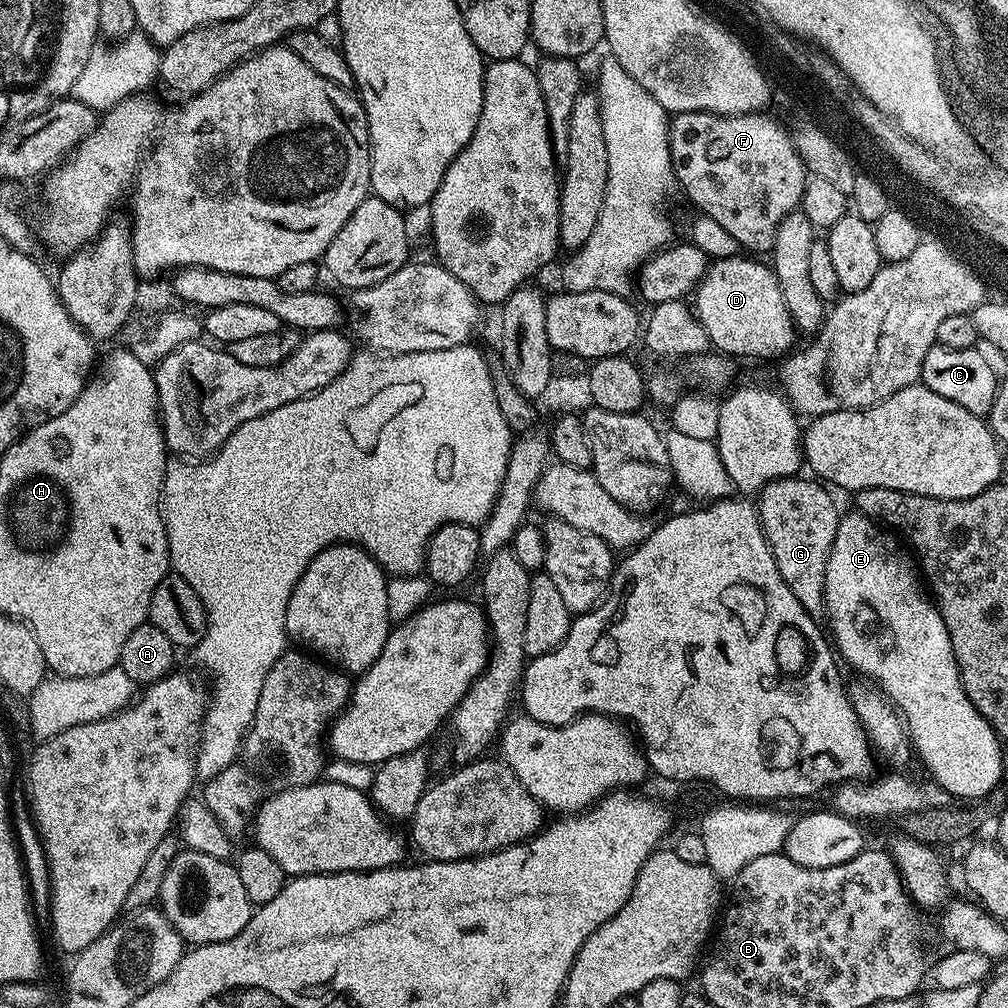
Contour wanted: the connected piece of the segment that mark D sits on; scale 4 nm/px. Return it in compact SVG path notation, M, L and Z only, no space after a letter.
M744 254L727 256L725 260L712 260L708 272L694 289L694 311L706 330L709 345L725 352L720 353L725 357L780 358L798 339L796 327L792 325L790 318L790 310L786 310L786 302L778 286L778 278L767 263L759 264L756 260L759 259L749 258Z

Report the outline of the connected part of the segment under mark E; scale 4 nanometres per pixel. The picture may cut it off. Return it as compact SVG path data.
M855 510L849 512L849 516L847 516L847 514L841 515L840 525L834 534L832 552L828 556L826 574L824 575L824 610L827 619L832 619L832 634L830 632L830 636L834 641L835 651L838 653L839 659L843 661L845 665L848 663L849 666L856 671L856 674L867 678L871 683L875 684L876 687L883 692L884 697L891 702L893 708L900 713L904 727L908 730L908 739L912 741L915 755L918 757L918 760L924 763L925 770L936 779L933 780L935 787L948 792L949 796L955 798L957 801L975 802L987 796L993 788L1001 783L1000 767L1004 764L1003 758L1000 757L1001 737L997 736L996 731L978 714L976 707L970 702L970 698L966 698L966 692L960 681L960 675L958 674L958 662L954 658L954 650L950 646L950 634L942 622L940 612L936 609L935 603L929 599L925 589L922 587L922 580L918 575L918 568L914 563L913 557L909 555L909 553L908 557L907 554L900 549L901 541L897 539L891 531L881 527L877 521L871 520L869 516L863 516L861 512Z

